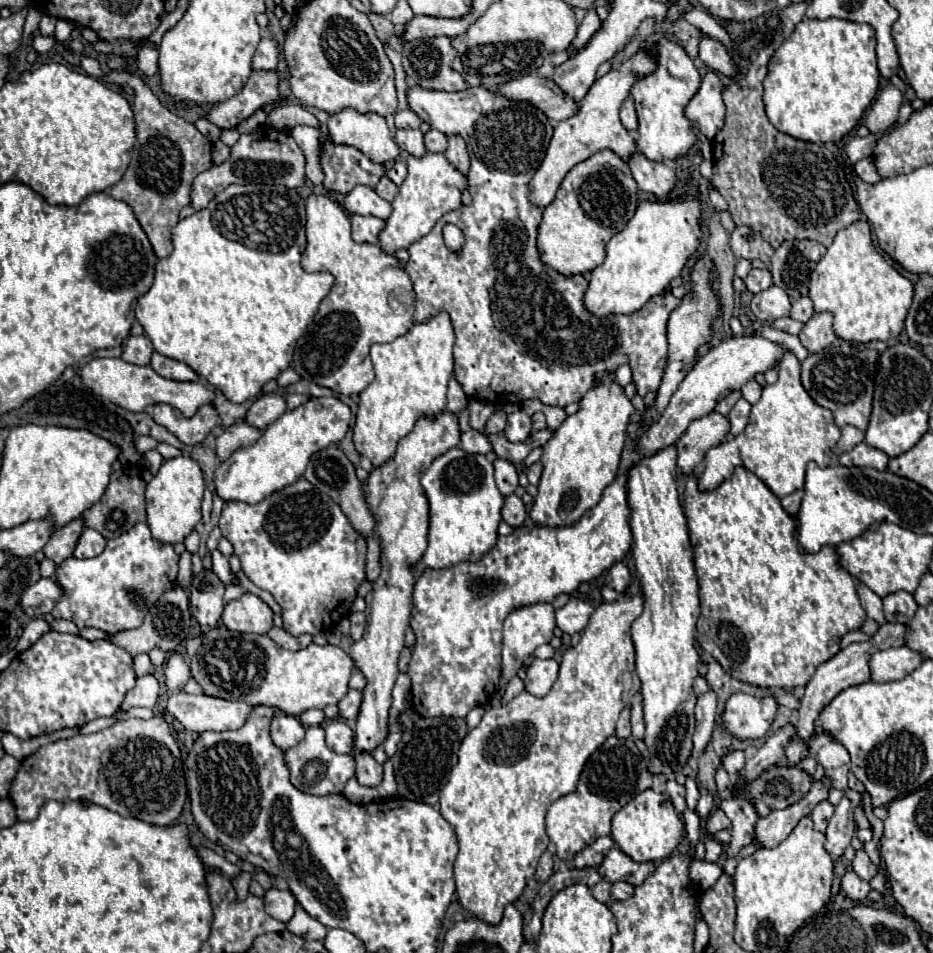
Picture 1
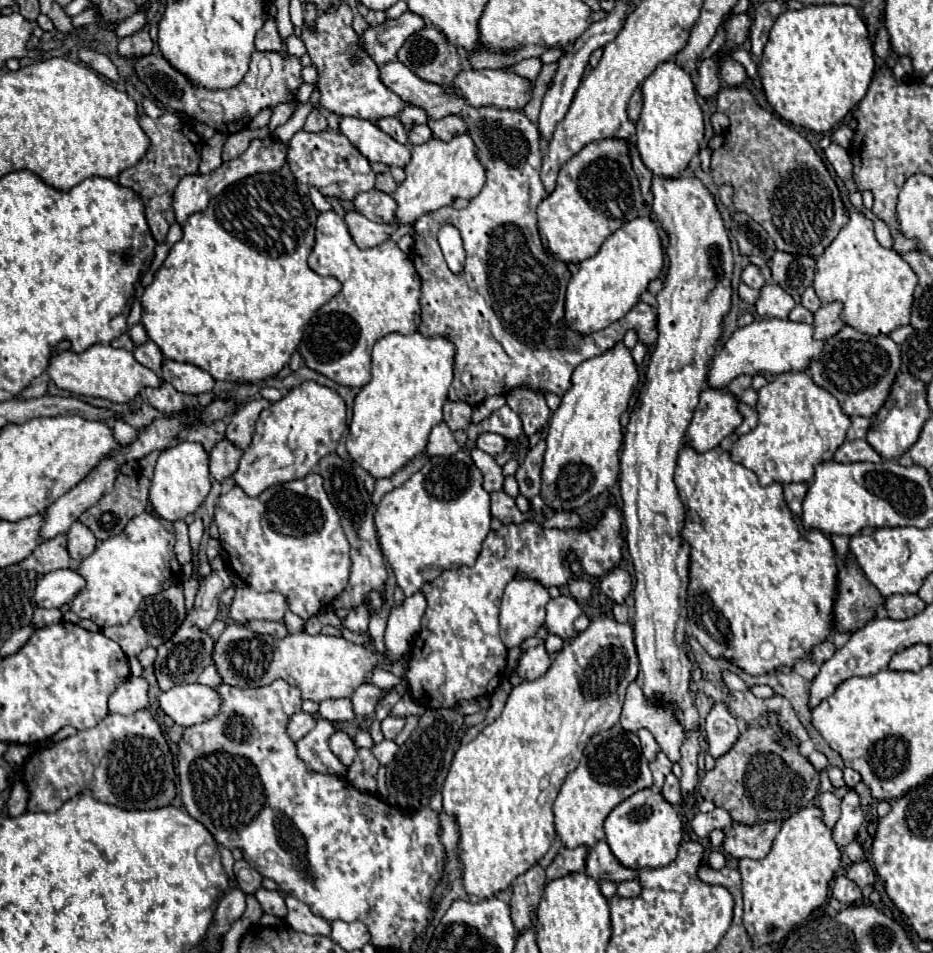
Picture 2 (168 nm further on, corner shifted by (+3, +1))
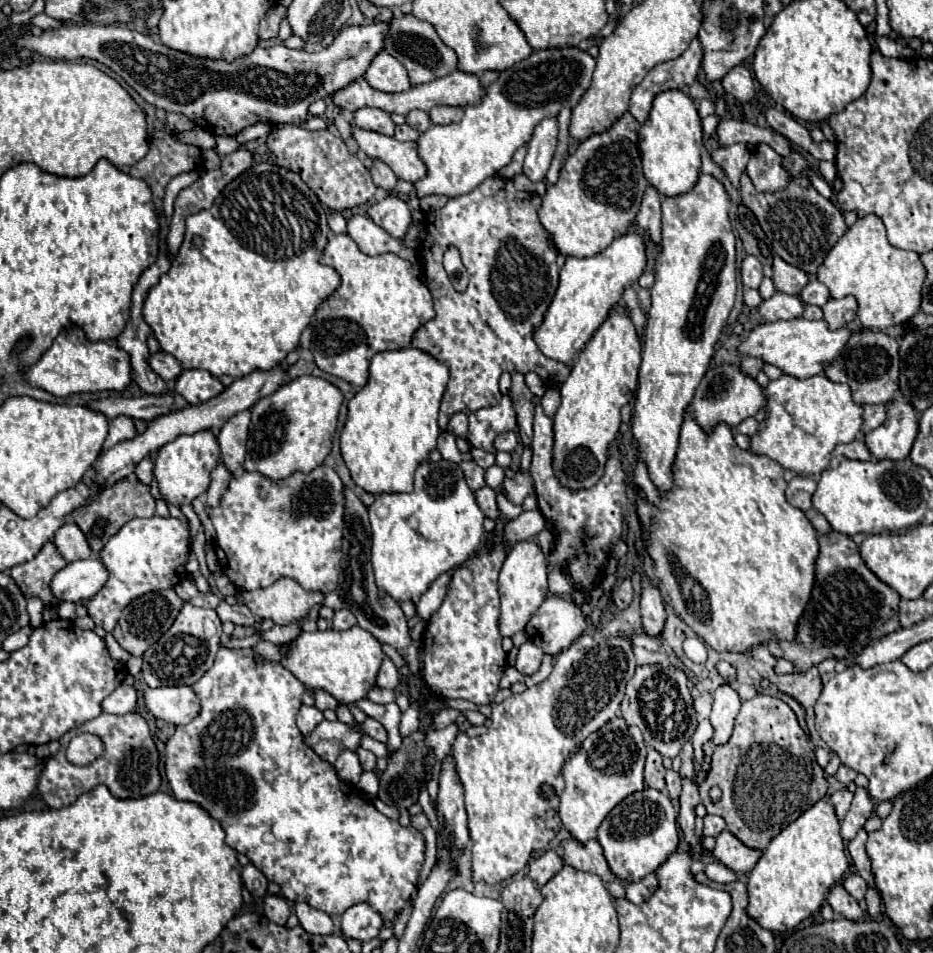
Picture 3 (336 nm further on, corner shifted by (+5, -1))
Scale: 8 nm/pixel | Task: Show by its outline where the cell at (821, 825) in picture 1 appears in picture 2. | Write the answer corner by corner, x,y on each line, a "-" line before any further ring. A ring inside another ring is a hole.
827,792
827,794
819,794
819,808
825,812
823,816
823,822
833,828
835,822
839,820
841,816
841,798
837,798
835,794

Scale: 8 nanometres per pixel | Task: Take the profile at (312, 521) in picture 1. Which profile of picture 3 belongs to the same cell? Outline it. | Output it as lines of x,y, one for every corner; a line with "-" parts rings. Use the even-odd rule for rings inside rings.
317,466
311,474
293,474
269,486
261,474
245,472
229,482
219,506
209,508
209,518
217,530
215,554
233,584
239,590
257,590
271,586
281,578
293,578
305,590
333,592
341,574
341,538
343,538
343,482
333,468

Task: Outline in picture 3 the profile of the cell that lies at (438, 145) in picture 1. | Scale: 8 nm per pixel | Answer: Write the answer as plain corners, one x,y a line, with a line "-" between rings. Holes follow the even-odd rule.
403,124
403,126
397,126
395,138
397,138
399,142
415,142
415,140
419,138
419,134
417,134
417,130
413,130
411,126

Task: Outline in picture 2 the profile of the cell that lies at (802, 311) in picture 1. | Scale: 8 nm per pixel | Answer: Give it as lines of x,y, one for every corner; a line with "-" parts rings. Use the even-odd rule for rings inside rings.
809,286
809,288
801,294
801,304
803,304
807,310
811,310
811,312
817,312
817,310
819,310
821,300
819,300
819,296
815,294
813,286

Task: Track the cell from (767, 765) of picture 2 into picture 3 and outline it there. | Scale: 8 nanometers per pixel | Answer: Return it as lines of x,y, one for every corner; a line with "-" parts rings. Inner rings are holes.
757,694
743,702
729,742
715,746
711,770
705,782
699,784
699,794
707,812
721,814
727,822
727,830
743,844
765,850
785,824
795,822
827,794
827,780
815,762
815,752
793,710
773,696
-
713,786
719,786
723,792
717,802
709,798

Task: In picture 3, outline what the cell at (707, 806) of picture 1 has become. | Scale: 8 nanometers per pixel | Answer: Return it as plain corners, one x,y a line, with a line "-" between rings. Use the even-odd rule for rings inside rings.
701,720
699,726
697,726
697,730
695,730
695,734
693,734
693,738
691,738
693,748
695,748
695,764
697,764
697,770
701,768
703,756
705,756
703,754
703,744
709,742
711,736
713,736
713,726
709,724
709,720

